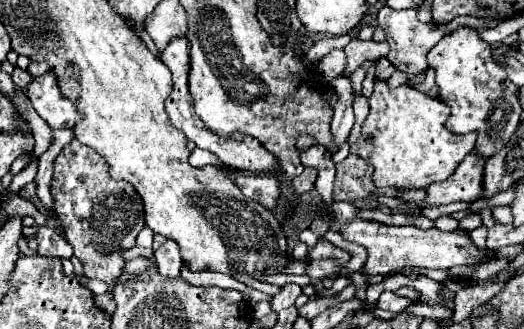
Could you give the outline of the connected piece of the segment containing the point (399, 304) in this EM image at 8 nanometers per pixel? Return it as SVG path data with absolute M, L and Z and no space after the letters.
M383 292L376 303L377 307L394 313L402 312L410 305L414 304L409 299L398 297L395 293Z

